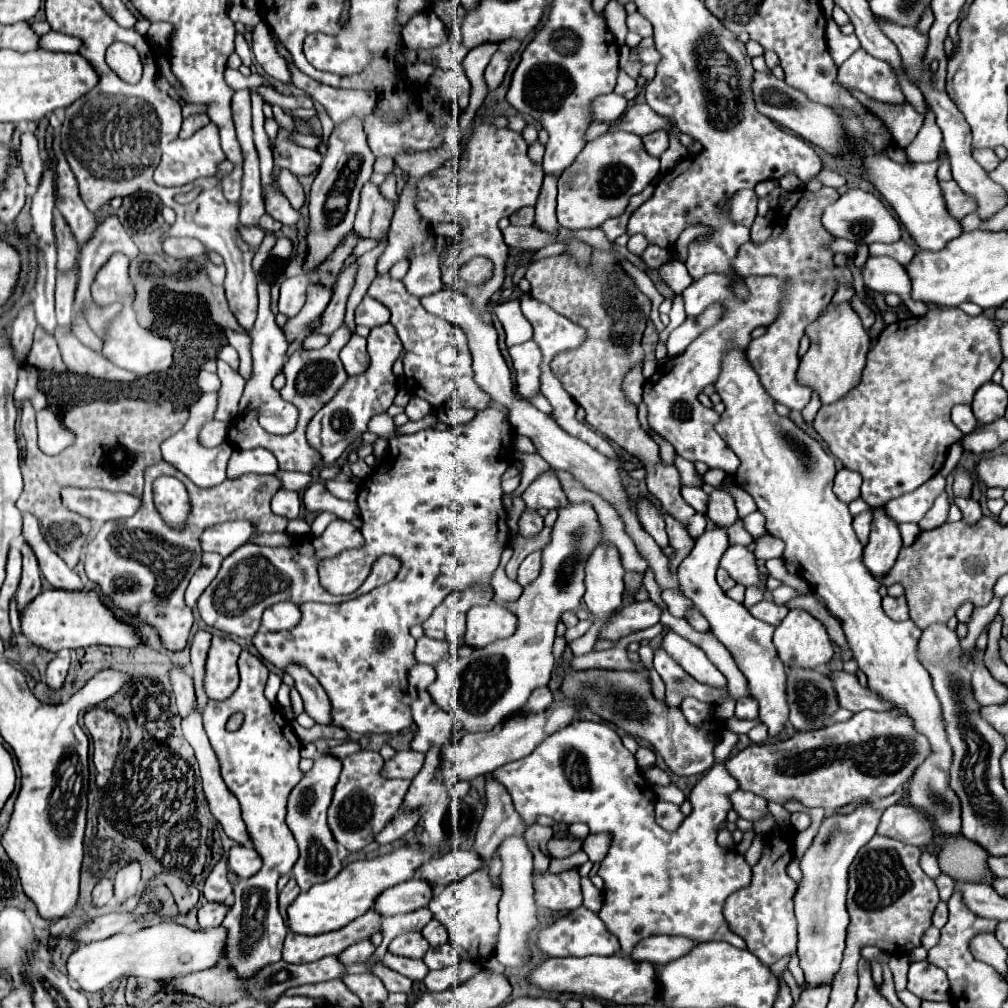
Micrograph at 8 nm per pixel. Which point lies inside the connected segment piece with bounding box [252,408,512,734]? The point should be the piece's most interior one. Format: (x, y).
(435, 501)

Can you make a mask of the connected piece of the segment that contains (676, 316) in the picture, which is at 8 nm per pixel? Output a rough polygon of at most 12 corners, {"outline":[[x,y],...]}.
{"outline":[[682,296],[674,298],[670,310],[670,324],[659,333],[663,341],[666,336],[686,320]]}

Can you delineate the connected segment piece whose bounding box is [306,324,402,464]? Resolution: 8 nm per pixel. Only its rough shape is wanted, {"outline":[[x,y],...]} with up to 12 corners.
{"outline":[[392,324],[370,330],[370,366],[318,410],[308,442],[332,464],[394,404]]}

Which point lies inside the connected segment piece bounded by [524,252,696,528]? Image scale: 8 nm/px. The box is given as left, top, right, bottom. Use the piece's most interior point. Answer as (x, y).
(603, 301)

